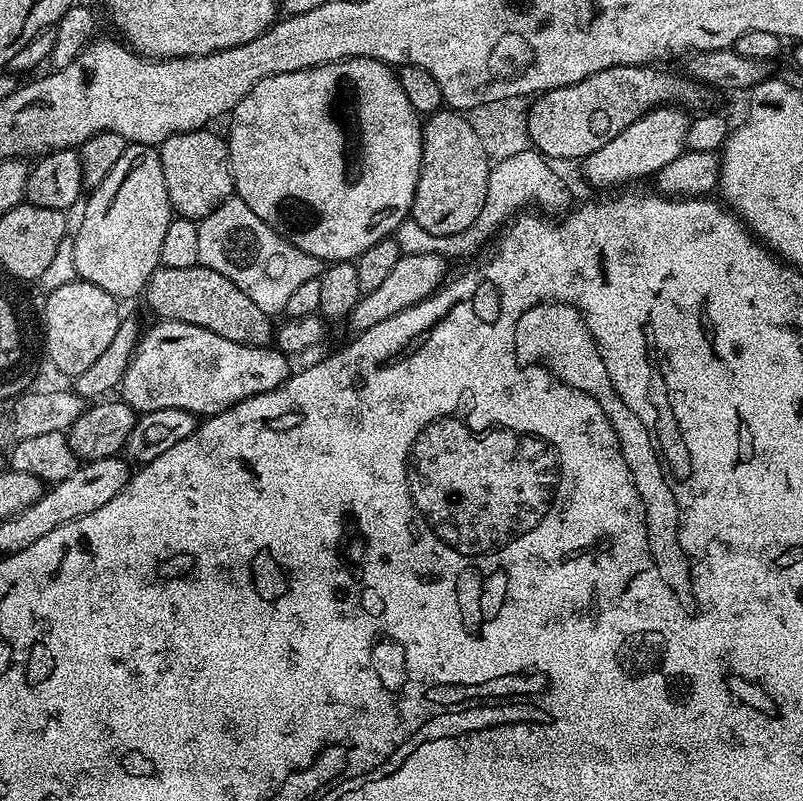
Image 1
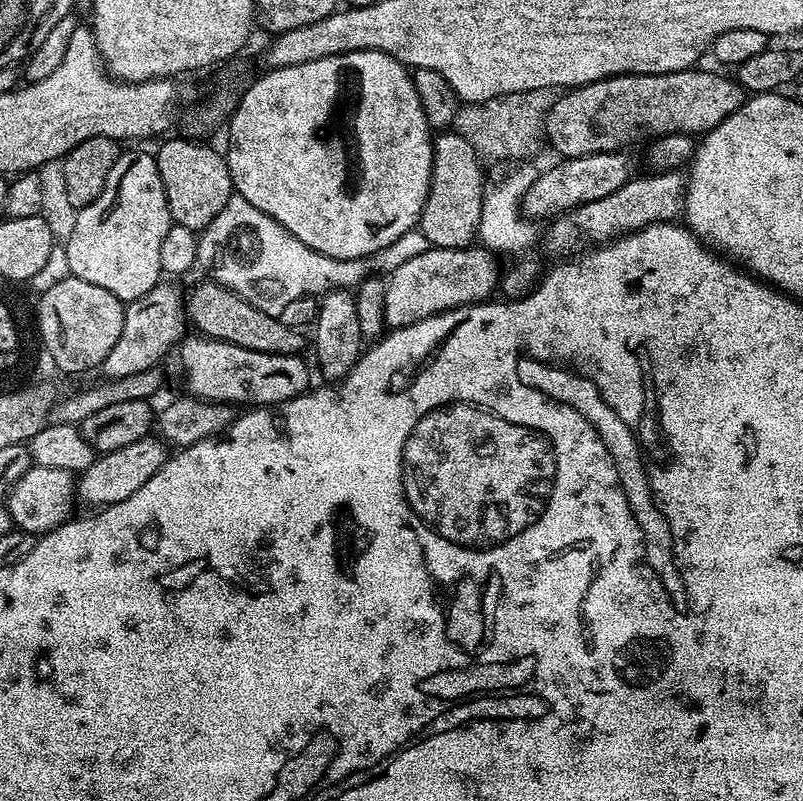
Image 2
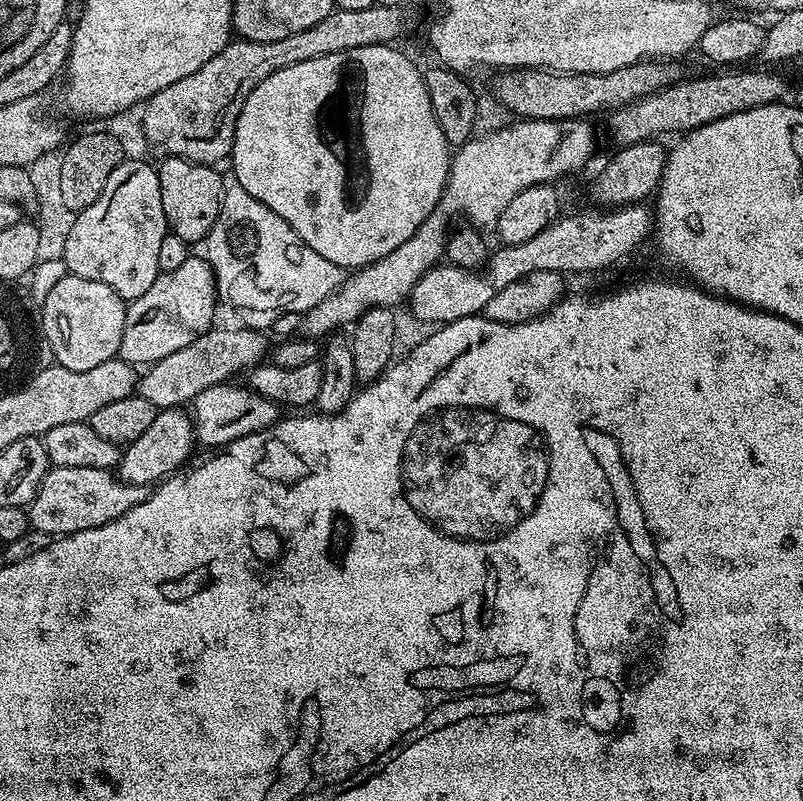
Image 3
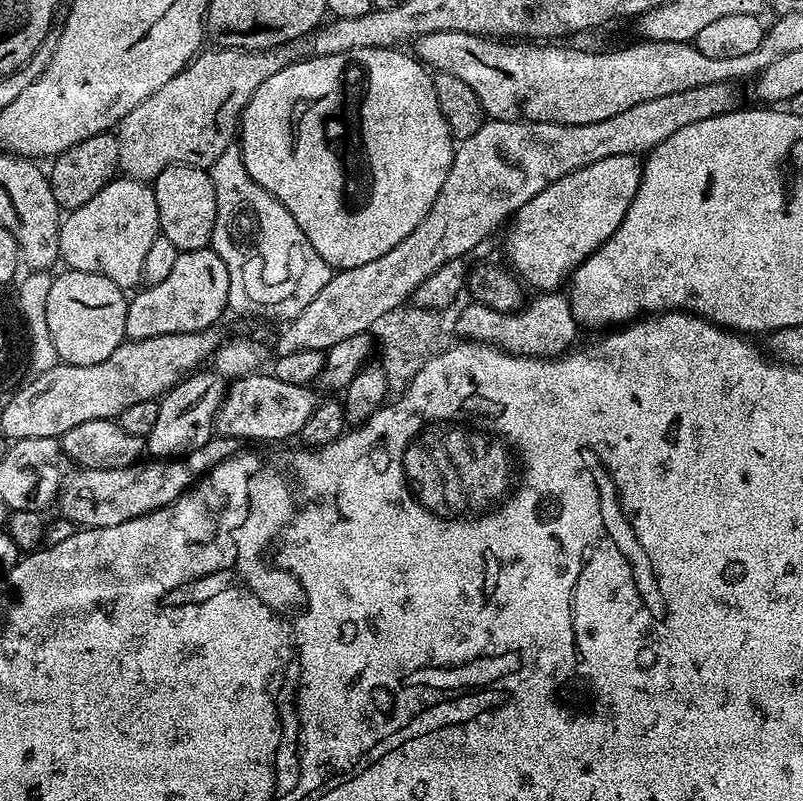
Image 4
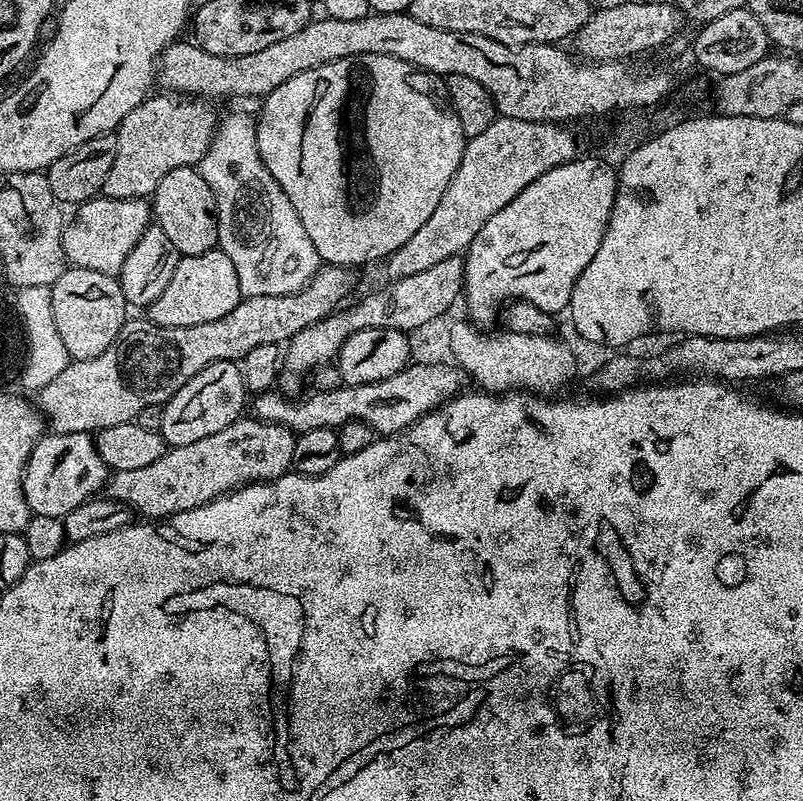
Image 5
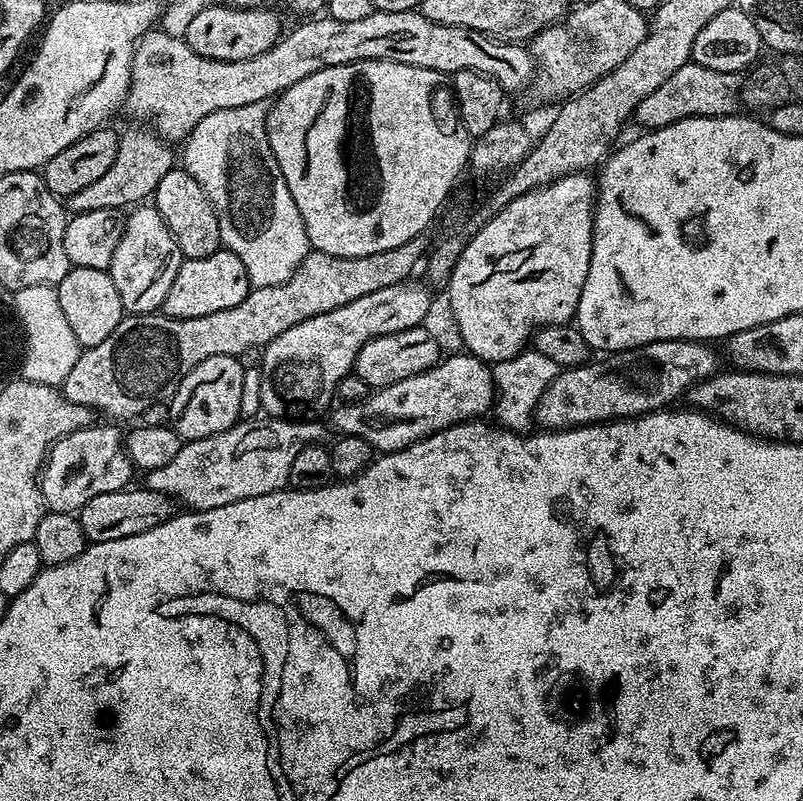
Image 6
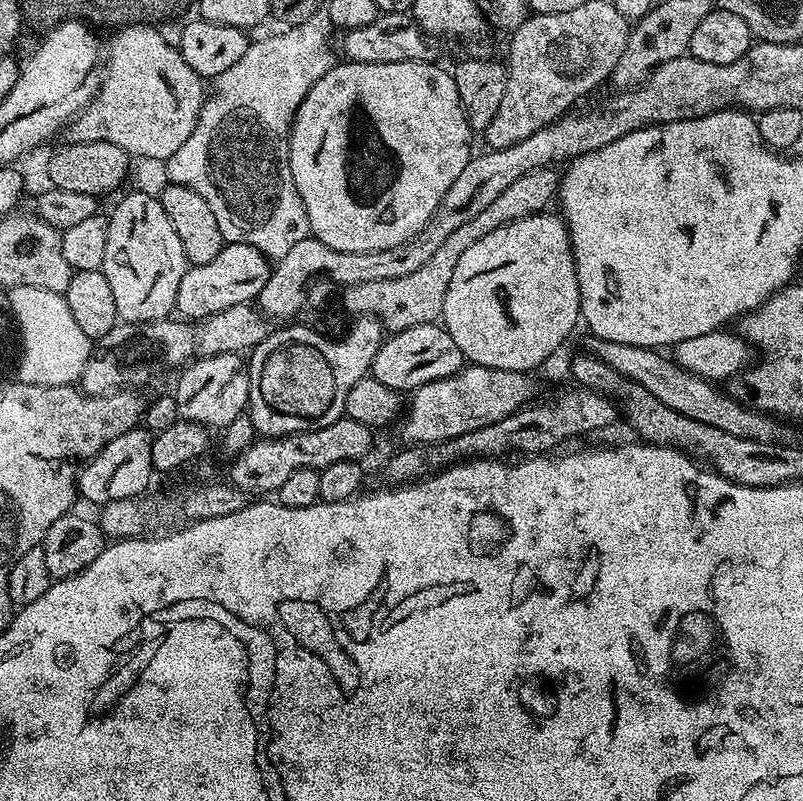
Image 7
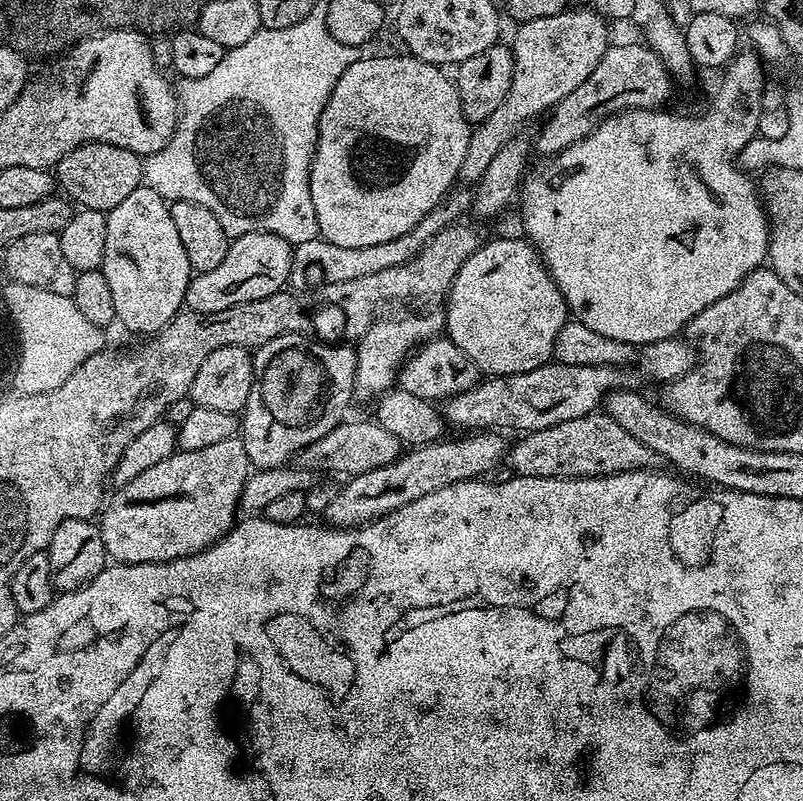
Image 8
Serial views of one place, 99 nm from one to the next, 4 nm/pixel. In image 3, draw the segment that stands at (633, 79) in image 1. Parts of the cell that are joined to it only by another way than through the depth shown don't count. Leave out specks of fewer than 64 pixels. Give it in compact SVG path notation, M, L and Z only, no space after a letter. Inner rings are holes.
M724 70L721 76L700 76L697 80L685 78L668 88L663 88L661 92L651 92L648 96L640 100L633 101L632 104L625 105L624 108L617 108L607 117L608 128L612 131L612 136L617 140L617 145L637 144L643 140L650 140L659 137L659 132L676 132L683 134L693 132L696 128L706 126L718 118L726 118L730 114L738 114L746 110L761 108L767 104L775 104L781 99L784 92L784 80L776 72L736 72L740 70Z

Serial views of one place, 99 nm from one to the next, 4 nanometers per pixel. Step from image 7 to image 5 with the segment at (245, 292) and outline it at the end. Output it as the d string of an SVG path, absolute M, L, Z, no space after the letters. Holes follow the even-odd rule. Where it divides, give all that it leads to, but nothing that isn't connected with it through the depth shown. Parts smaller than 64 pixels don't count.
M219 247L211 248L206 254L181 256L174 266L174 274L170 274L170 282L166 282L166 290L154 298L154 302L147 305L146 316L158 326L202 326L202 322L214 322L222 318L222 314L230 314L234 306L238 306L242 299L238 270L234 270L234 262Z

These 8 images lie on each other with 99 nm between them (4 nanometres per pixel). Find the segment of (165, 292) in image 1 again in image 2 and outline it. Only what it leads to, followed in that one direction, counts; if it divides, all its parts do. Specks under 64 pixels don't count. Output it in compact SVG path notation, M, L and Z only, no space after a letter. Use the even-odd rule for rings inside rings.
M204 278L201 284L187 289L184 311L189 325L192 324L199 335L209 340L225 340L228 344L237 344L246 350L258 350L266 354L299 356L305 350L305 333L298 328L291 328L280 321L279 316L266 314L249 300L244 300L229 288L223 288L211 278Z

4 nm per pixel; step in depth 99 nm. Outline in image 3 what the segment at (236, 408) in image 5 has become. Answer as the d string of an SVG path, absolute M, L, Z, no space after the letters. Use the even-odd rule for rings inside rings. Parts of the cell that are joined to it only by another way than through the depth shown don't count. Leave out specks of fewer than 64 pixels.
M183 407L159 409L149 428L123 449L118 475L128 484L155 485L189 463L188 455L192 452L192 444L196 443L196 434L192 430L192 417Z

